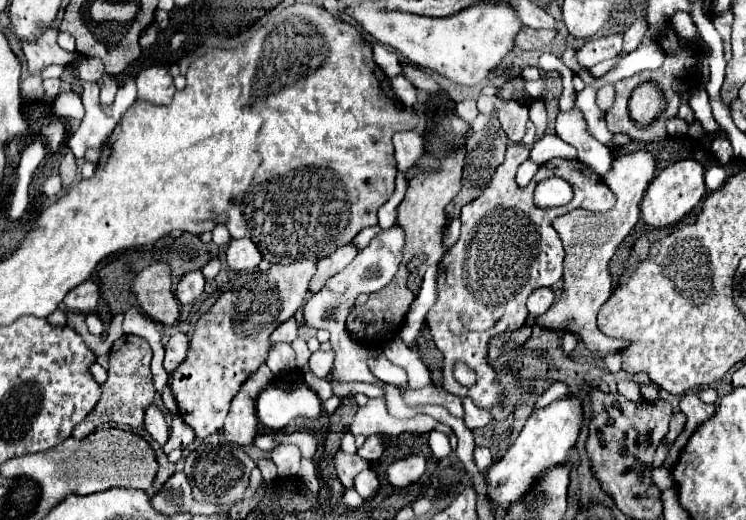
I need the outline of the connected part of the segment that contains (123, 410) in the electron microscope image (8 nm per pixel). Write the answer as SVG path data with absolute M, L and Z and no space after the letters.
M122 335L110 351L110 367L108 367L108 381L102 385L102 399L98 405L86 415L82 423L74 427L72 437L84 439L92 431L96 431L98 425L114 421L114 423L124 423L136 429L142 429L142 419L146 407L154 401L156 389L152 383L152 373L150 373L150 359L152 359L152 349L146 339L138 335Z

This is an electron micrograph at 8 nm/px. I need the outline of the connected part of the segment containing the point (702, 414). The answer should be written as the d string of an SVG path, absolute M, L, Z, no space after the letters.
M686 393L684 397L682 397L680 407L682 407L682 413L688 417L688 421L686 421L684 431L677 437L674 447L670 447L670 455L668 455L666 463L664 463L664 467L670 467L670 465L674 463L674 459L676 459L678 453L682 451L682 447L688 443L690 435L692 435L704 421L708 421L708 419L714 415L714 411L716 411L716 405L708 405L708 403L700 401L700 397L698 397L696 393Z

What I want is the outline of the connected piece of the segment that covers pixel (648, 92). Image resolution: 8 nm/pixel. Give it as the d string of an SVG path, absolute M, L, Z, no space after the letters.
M642 83L632 91L632 99L628 103L628 109L630 109L630 117L638 125L648 127L662 113L664 95L654 83Z

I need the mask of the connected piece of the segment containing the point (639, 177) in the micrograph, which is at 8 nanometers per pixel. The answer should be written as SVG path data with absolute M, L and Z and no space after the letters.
M636 151L612 161L610 171L604 175L610 191L616 195L616 205L608 213L593 213L584 209L568 211L560 215L552 223L564 241L564 293L544 315L534 319L536 325L548 331L572 331L580 335L582 343L600 355L614 353L626 347L624 341L610 339L598 331L596 315L602 303L612 293L612 277L610 277L609 263L616 251L616 247L624 241L624 237L632 231L632 227L640 219L640 203L642 197L654 177L654 155L648 151Z

